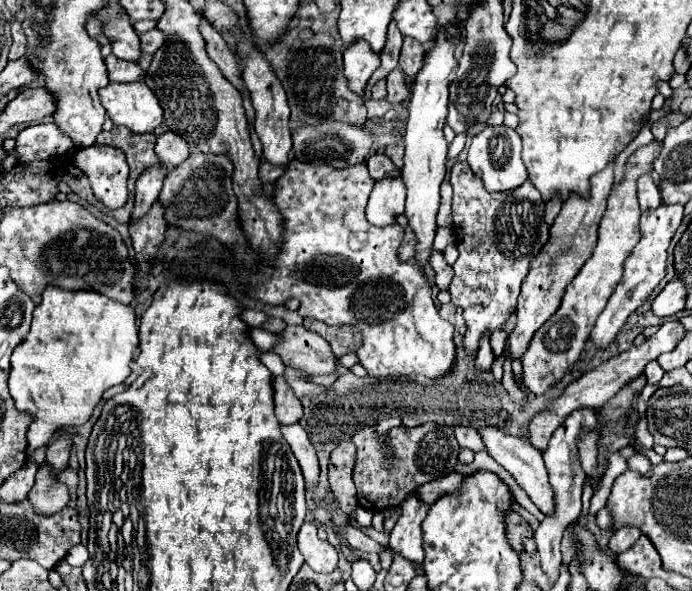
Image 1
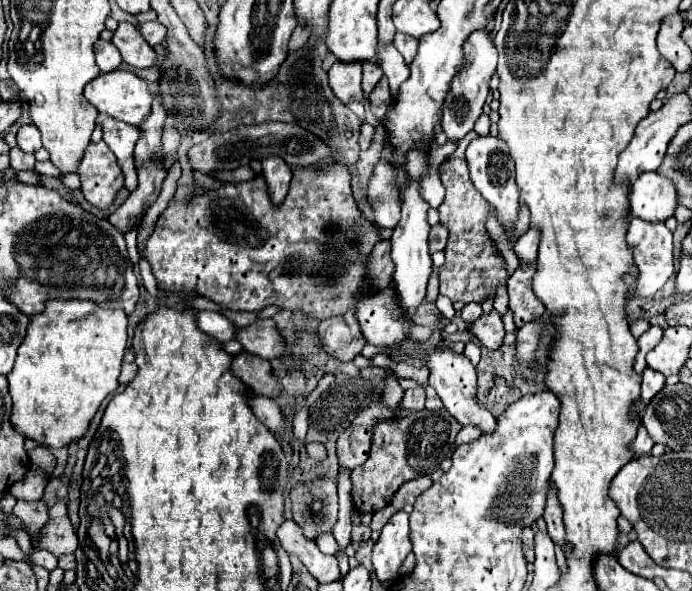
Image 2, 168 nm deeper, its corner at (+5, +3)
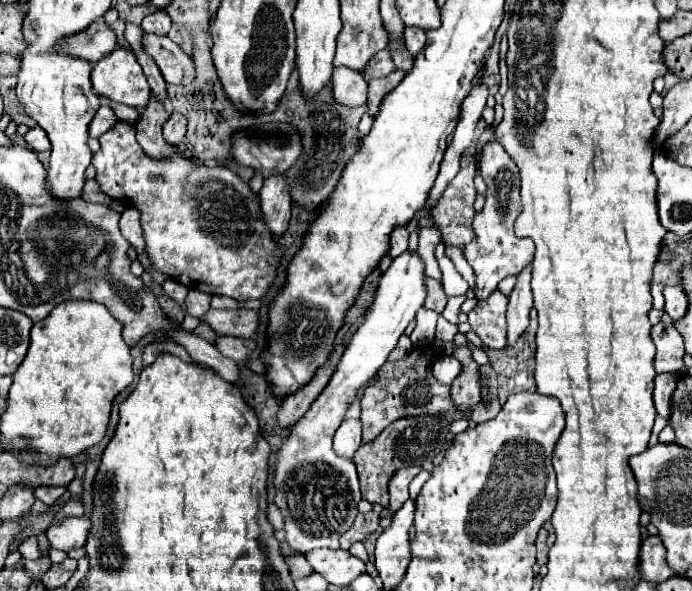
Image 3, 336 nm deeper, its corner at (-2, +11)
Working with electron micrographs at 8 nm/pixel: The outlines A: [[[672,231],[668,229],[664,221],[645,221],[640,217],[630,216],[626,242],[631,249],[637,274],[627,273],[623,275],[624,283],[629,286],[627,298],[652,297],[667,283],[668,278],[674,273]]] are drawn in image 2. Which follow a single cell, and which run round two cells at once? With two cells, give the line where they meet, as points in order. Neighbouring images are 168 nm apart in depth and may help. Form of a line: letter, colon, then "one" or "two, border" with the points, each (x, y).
A: one

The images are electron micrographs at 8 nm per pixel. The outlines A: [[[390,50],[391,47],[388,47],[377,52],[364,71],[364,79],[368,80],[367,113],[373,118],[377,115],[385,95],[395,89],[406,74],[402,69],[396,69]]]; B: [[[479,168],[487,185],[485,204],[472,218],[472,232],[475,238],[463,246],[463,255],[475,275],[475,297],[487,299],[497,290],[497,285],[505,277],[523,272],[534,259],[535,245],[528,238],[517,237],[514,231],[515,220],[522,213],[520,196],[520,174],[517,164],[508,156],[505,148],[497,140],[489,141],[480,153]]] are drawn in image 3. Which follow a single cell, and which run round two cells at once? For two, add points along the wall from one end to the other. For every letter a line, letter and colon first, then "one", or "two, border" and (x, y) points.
A: two, border (396, 70), (392, 70), (384, 76), (368, 80)
B: one

